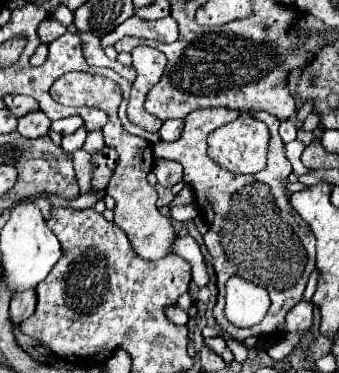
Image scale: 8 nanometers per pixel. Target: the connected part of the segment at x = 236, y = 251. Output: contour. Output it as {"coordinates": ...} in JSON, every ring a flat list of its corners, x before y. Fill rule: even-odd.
{"coordinates":[[203,108,203,110,193,110,191,114,185,116,185,130,181,134,181,138,177,142,171,144,157,144,153,146,153,154,155,158,163,158,165,160,175,160,183,166,183,180,185,184,191,186,193,194,195,194,195,204,199,208,199,216,209,224,209,232,203,236,205,246,211,254,211,264,215,268,217,274,217,304,213,308,213,316,219,324,219,328,223,332,227,332,231,338,235,340,245,340,249,336,255,336,259,340,275,340,271,336,275,336,279,332,279,336,285,336,285,316,287,312,299,304,303,300,303,290,307,284,309,274,315,268,315,236,311,234,311,228,307,226,307,222,303,222,299,218,299,214,295,210,291,210,291,202,289,202,289,194,287,194,287,178,291,174,291,164,285,158,283,152,283,140,279,136,279,122,275,116,267,114,267,112,253,112,255,118,259,118,261,122,265,122,269,126,271,132,271,146,269,146,269,154,267,154,267,166,257,172,257,174,233,174,229,170,223,170,213,158,207,156,207,136,217,130,219,126,233,122,239,116,237,110,229,110,229,108],[231,276,241,276,257,286,263,286,265,290,269,290,269,298,271,298,271,312,265,314,265,322,259,322,251,328,235,328,233,324,227,322,227,318,223,316,223,294,225,294,225,282]]}

